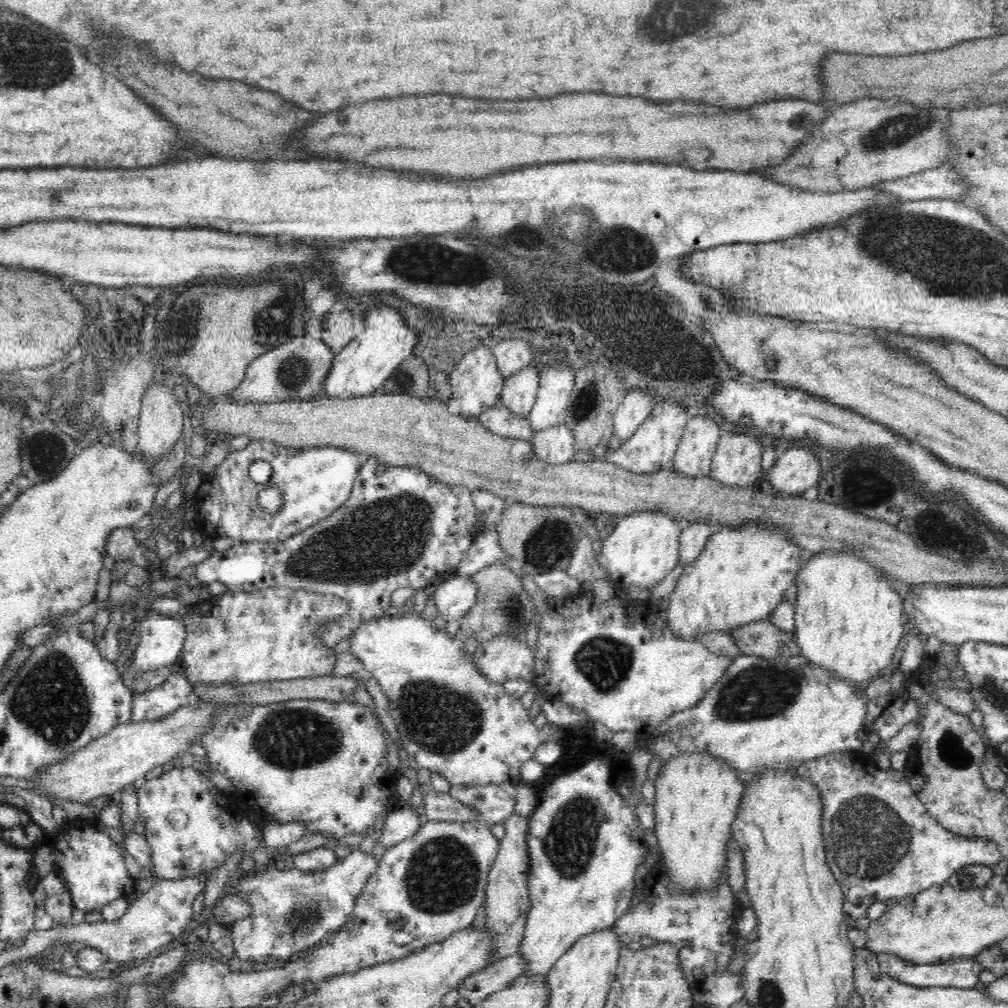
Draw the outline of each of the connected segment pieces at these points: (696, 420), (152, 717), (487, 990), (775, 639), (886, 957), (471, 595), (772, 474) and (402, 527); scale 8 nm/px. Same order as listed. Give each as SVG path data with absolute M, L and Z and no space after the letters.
M692 416L673 456L674 470L688 476L708 476L722 432L710 416Z
M173 672L154 690L135 694L132 700L132 722L158 721L184 706L198 706L201 702L184 674Z
M522 953L502 958L490 969L482 969L459 982L459 994L472 1006L480 1004L489 994L510 986L528 968L528 959Z
M760 619L732 627L727 635L735 642L742 655L756 655L765 659L788 658L800 653L794 631L785 631L769 619Z
M876 953L879 967L885 972L886 975L890 975L897 981L919 987L956 987L956 988L974 988L980 986L978 980L980 980L980 972L985 968L982 963L976 961L975 956L962 957L959 959L950 959L944 963L938 964L925 964L918 965L910 962L906 962L903 958L900 958L896 954L892 953Z
M454 577L443 581L432 594L438 614L454 626L478 602L480 585L473 577Z
M806 444L792 446L780 454L765 478L778 496L798 496L817 484L822 476L822 462Z
M368 457L364 462L360 472L354 482L354 488L352 488L352 494L350 498L342 505L338 510L335 510L328 518L324 518L318 521L318 524L302 530L302 532L293 534L290 538L283 541L252 541L235 543L233 547L224 552L217 552L214 550L213 554L206 560L194 565L194 580L193 584L197 588L210 585L212 582L221 582L225 584L230 591L253 591L262 590L269 586L291 586L296 589L306 589L316 591L318 593L334 593L338 597L344 598L348 601L348 614L344 614L340 620L332 622L325 630L322 637L324 642L328 646L334 647L343 638L350 637L356 630L360 629L360 626L370 622L378 617L384 617L388 615L388 608L390 605L390 598L392 598L392 592L398 590L398 588L413 588L415 591L418 589L425 589L435 578L446 577L450 572L456 571L456 568L462 558L466 556L467 551L474 542L474 538L477 537L476 528L478 521L478 513L476 513L476 505L472 500L472 489L464 485L451 485L444 484L438 481L436 478L429 476L422 469L418 467L409 466L392 466L388 463L383 464L379 461L378 457Z

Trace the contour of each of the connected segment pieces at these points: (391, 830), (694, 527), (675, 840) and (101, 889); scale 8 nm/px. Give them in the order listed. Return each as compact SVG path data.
M404 804L395 806L386 817L384 826L380 827L382 834L377 840L386 849L407 840L425 824L426 817L421 809L414 810Z
M708 521L686 522L682 534L680 534L680 563L686 566L694 562L706 546L708 537L715 531L712 523Z
M709 750L684 751L664 763L655 782L656 828L653 833L660 847L661 860L668 866L677 886L692 892L706 890L720 882L719 874L726 869L726 843L732 837L732 822L736 818L744 790L745 782L740 779L738 769Z
M68 832L62 839L50 841L50 844L58 872L69 883L76 910L98 912L110 902L126 898L135 891L136 882L124 865L124 852L106 833Z

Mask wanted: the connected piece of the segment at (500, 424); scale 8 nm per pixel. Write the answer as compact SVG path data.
M501 398L476 418L483 426L503 437L530 441L535 433L530 418L521 418L520 414L515 414Z

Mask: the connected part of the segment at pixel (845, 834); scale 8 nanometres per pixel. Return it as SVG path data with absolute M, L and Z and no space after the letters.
M869 747L858 750L858 751L840 751L833 752L831 754L826 754L816 760L809 762L804 762L798 769L797 774L801 778L808 778L814 782L823 793L823 803L824 803L824 817L822 820L822 827L824 830L824 841L826 841L826 854L828 859L828 865L832 869L832 873L836 875L838 883L844 892L844 906L843 911L849 914L855 920L860 917L866 917L866 910L874 902L892 902L904 896L909 896L910 894L918 894L922 890L927 890L930 886L936 886L942 882L948 882L952 874L959 871L968 865L986 865L993 866L998 864L1000 860L1003 859L1002 849L1000 845L994 842L994 840L978 837L965 837L954 834L949 830L944 829L930 814L927 812L925 805L916 796L912 786L906 775L902 770L895 770L892 768L881 770L875 765L873 760L873 752L869 750Z

